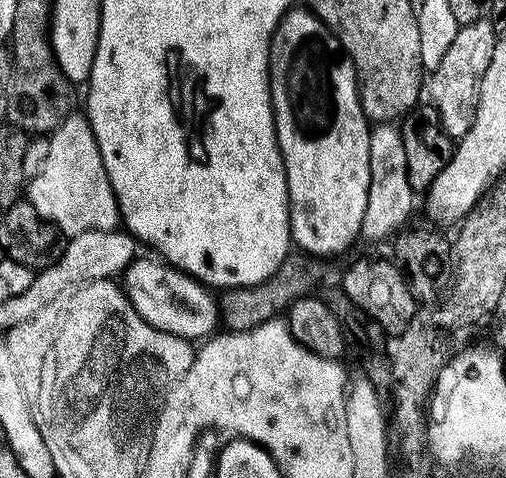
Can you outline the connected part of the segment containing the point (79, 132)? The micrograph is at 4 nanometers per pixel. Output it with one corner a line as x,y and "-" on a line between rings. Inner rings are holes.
86,116
65,118
50,134
49,140
49,159
45,159
41,171
37,171
37,175
26,182
26,200
37,207
45,220
52,221
67,239
90,229
109,231
120,228
119,204
109,183
93,127

